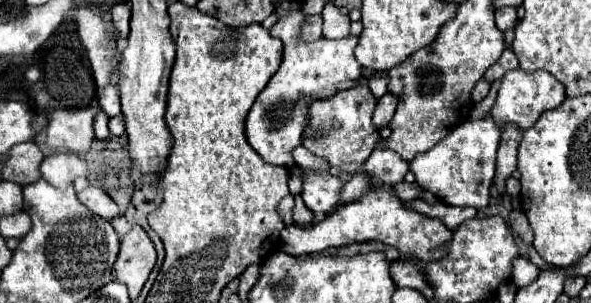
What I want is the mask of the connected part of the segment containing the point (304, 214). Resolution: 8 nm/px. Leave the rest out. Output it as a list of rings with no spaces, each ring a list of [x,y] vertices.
[[[295,195],[293,199],[295,199],[295,207],[293,207],[293,221],[295,221],[297,225],[307,225],[307,223],[313,219],[313,213],[305,207],[305,203],[303,203],[301,195]]]

